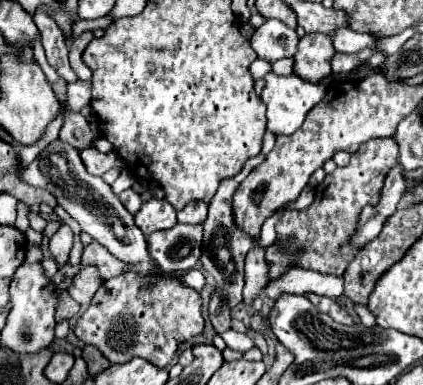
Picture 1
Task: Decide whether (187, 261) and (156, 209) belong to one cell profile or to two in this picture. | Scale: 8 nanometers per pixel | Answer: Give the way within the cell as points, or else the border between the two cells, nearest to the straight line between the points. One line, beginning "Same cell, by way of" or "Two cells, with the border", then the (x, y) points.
Two cells, with the border (146, 238), (148, 238), (152, 233), (163, 231), (166, 229), (171, 229), (174, 225), (177, 224)

